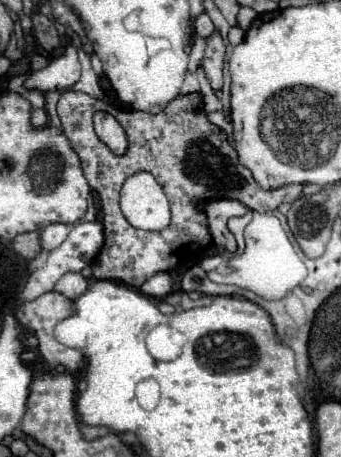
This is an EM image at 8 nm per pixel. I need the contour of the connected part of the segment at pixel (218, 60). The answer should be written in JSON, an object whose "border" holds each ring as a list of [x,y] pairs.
{"border":[[[213,33],[207,39],[203,69],[209,79],[209,85],[217,91],[223,87],[223,65],[225,65],[225,43],[219,33]]]}

